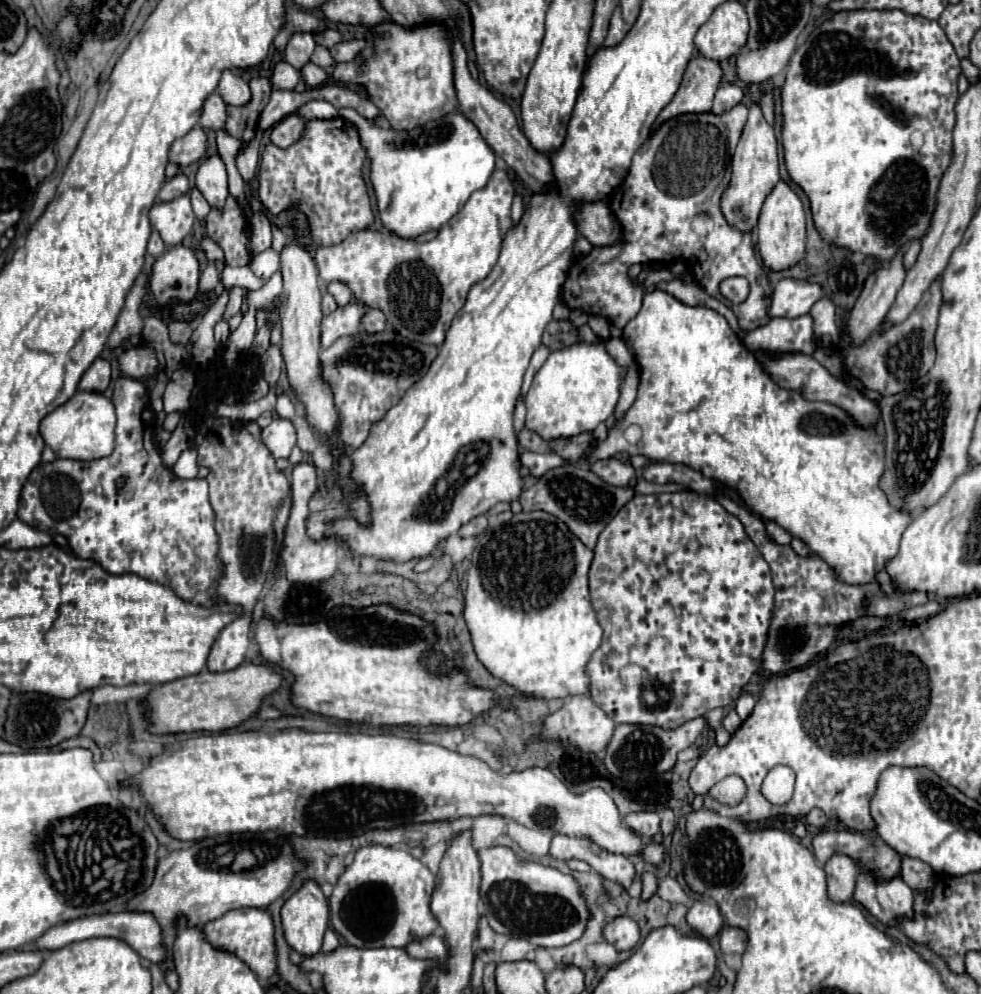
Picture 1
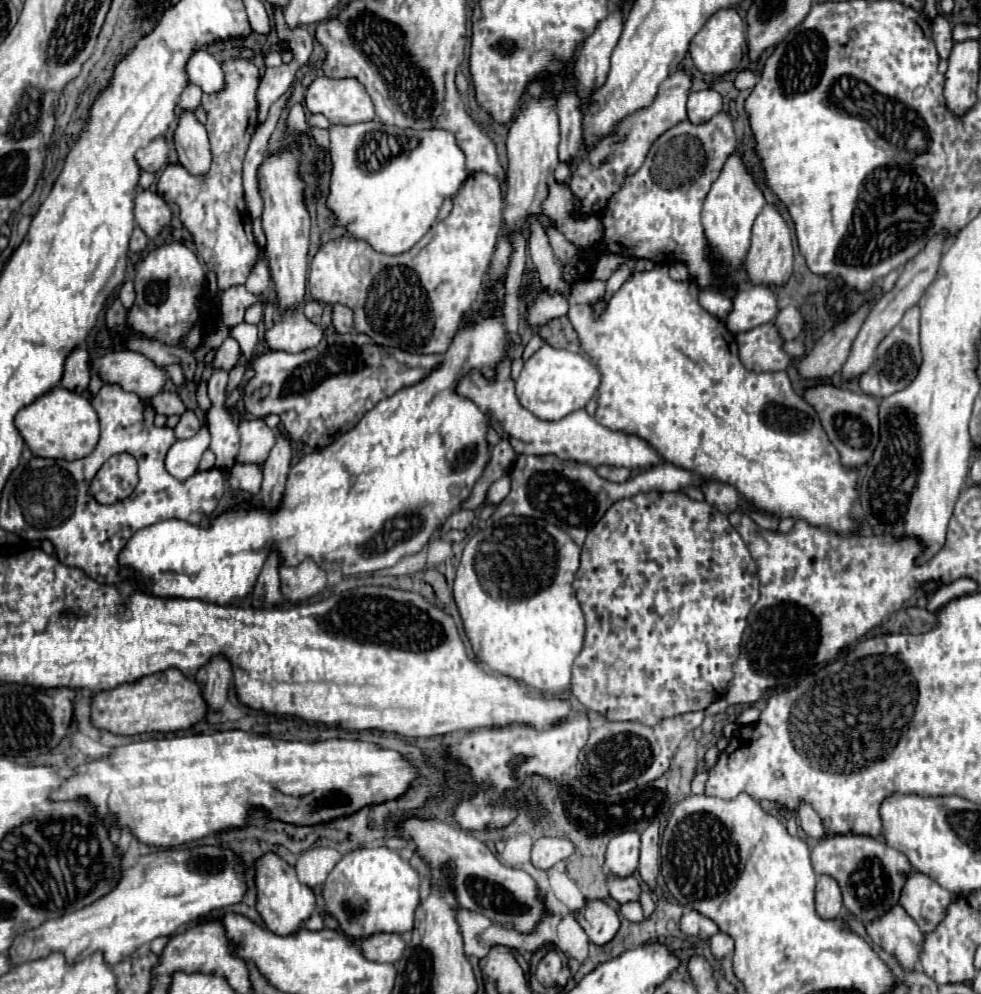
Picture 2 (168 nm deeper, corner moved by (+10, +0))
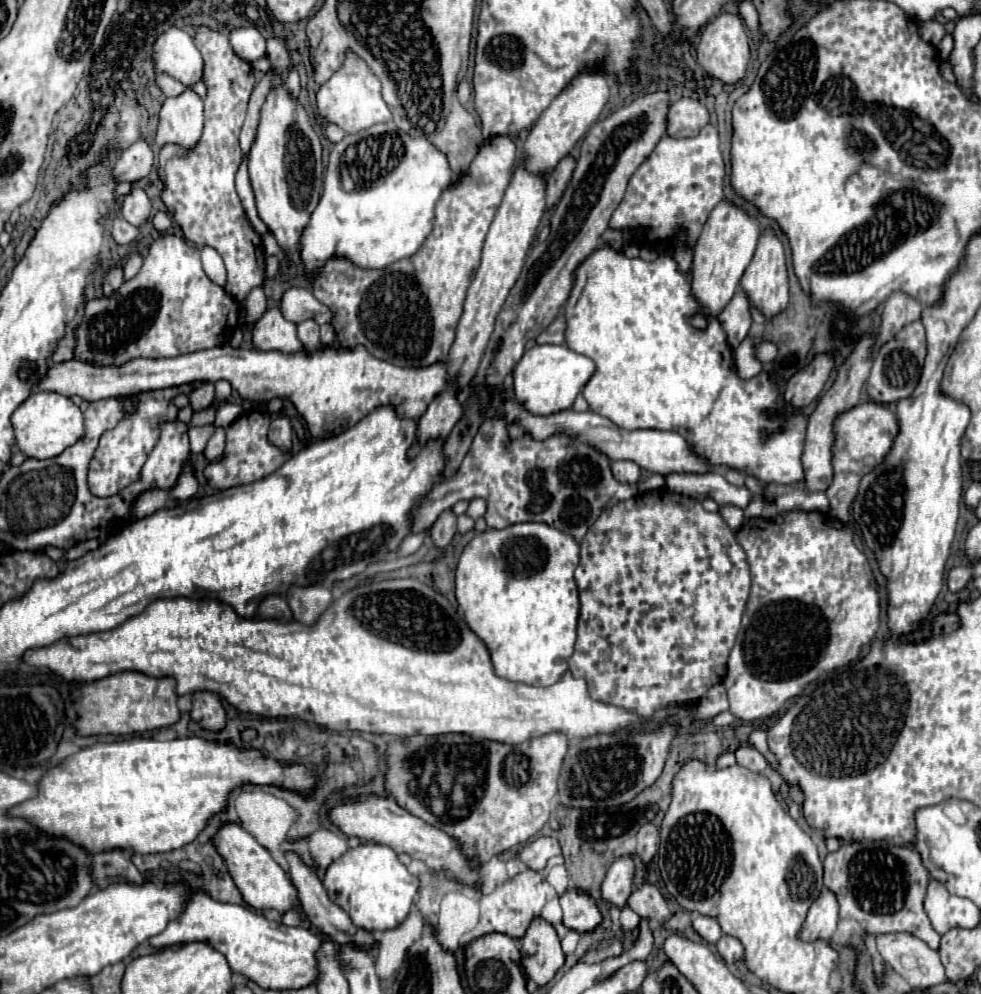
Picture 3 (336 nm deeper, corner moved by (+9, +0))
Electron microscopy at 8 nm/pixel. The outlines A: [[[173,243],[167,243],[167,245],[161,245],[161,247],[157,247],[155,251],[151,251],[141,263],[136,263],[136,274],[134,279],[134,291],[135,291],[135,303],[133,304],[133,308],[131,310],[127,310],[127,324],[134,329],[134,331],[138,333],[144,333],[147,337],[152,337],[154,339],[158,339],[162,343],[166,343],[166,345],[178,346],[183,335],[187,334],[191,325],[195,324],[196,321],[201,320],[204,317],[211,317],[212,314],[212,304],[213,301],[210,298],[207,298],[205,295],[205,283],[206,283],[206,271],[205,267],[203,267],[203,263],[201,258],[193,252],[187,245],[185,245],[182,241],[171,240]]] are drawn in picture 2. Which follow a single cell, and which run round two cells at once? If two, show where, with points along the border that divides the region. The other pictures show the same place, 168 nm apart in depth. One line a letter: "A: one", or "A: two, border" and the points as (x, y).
A: one

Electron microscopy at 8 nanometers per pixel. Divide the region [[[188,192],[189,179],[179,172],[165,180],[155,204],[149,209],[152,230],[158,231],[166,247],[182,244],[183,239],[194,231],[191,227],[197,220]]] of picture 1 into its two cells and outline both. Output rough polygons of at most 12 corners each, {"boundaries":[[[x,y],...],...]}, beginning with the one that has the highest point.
{"boundaries":[[[179,172],[165,180],[158,199],[171,201],[190,192],[189,179]],[[189,194],[156,198],[152,230],[166,247],[182,244],[197,223]]]}

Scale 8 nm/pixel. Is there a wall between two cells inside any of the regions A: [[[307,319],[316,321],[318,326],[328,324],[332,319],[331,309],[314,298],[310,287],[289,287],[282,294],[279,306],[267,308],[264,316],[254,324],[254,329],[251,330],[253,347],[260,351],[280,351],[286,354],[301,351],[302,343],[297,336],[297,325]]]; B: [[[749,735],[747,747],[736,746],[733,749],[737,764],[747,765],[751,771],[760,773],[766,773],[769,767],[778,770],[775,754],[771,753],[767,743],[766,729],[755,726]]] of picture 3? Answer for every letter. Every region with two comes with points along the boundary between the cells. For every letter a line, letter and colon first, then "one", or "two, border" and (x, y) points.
A: two, border (279, 306), (278, 308), (282, 315), (296, 325)
B: two, border (748, 746), (755, 748), (769, 766)

